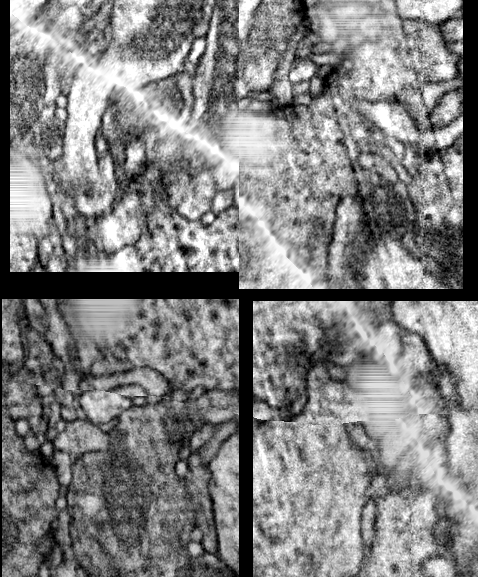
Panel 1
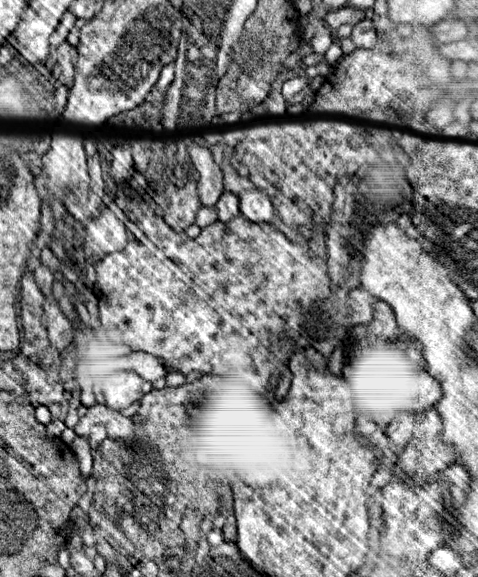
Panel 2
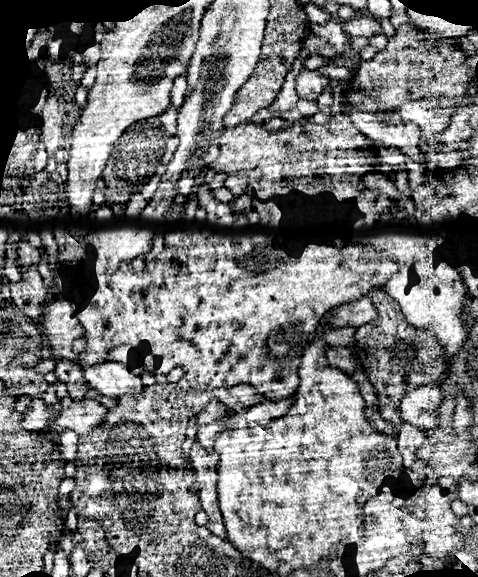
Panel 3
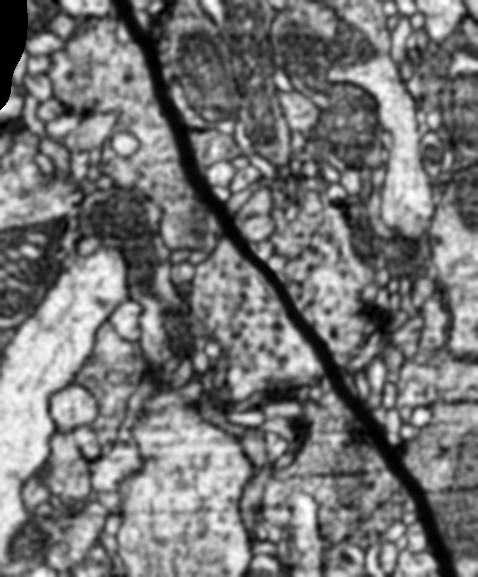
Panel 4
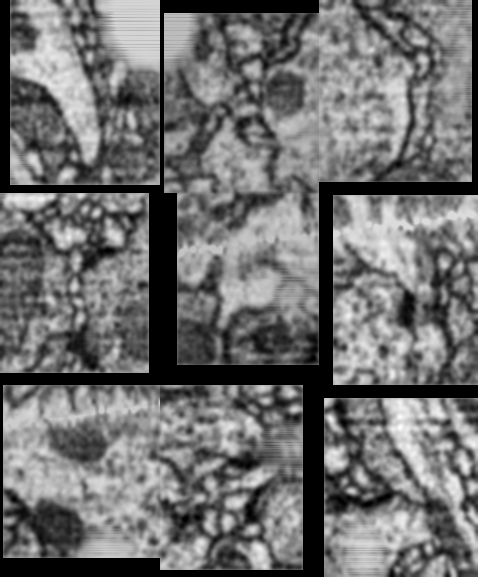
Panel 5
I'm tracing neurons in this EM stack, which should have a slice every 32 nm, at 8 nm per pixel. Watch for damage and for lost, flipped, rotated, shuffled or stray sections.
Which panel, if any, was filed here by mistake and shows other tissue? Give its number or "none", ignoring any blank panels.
none

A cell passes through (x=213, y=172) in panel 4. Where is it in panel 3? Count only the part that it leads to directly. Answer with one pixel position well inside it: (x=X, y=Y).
(x=236, y=186)

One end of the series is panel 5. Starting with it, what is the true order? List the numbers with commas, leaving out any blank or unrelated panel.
5, 3, 1, 2, 4

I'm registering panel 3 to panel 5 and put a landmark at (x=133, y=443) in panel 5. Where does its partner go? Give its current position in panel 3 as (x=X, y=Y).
(x=208, y=262)

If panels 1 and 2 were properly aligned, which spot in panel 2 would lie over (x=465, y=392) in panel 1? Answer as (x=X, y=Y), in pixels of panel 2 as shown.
(x=433, y=358)

